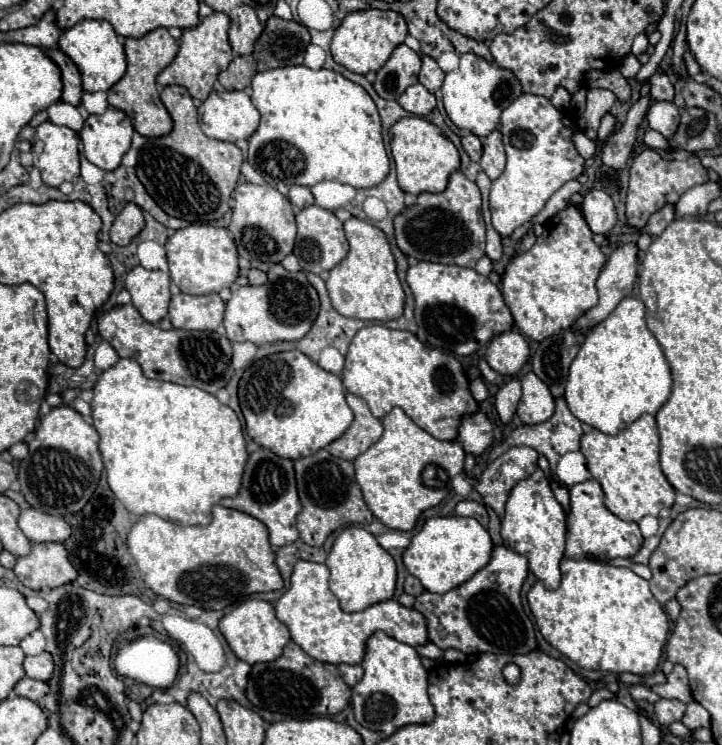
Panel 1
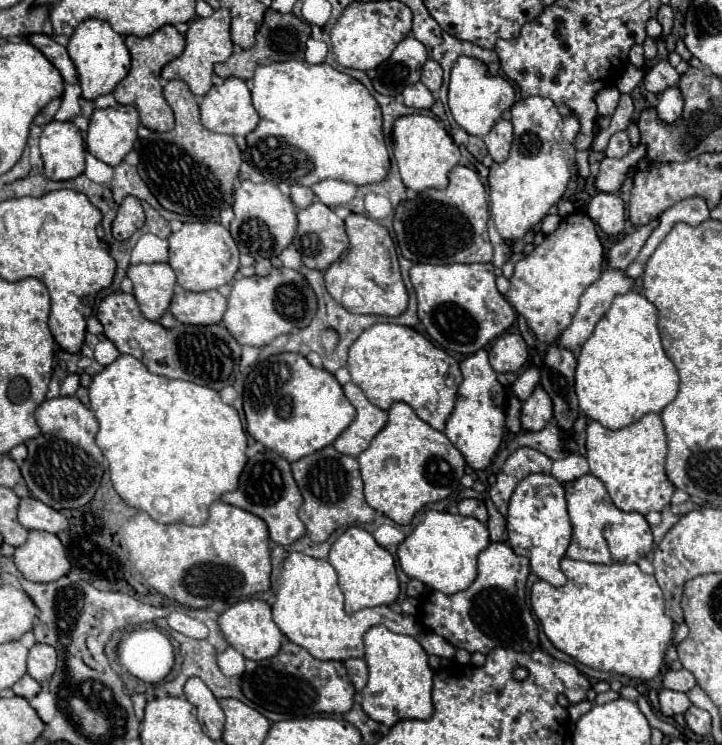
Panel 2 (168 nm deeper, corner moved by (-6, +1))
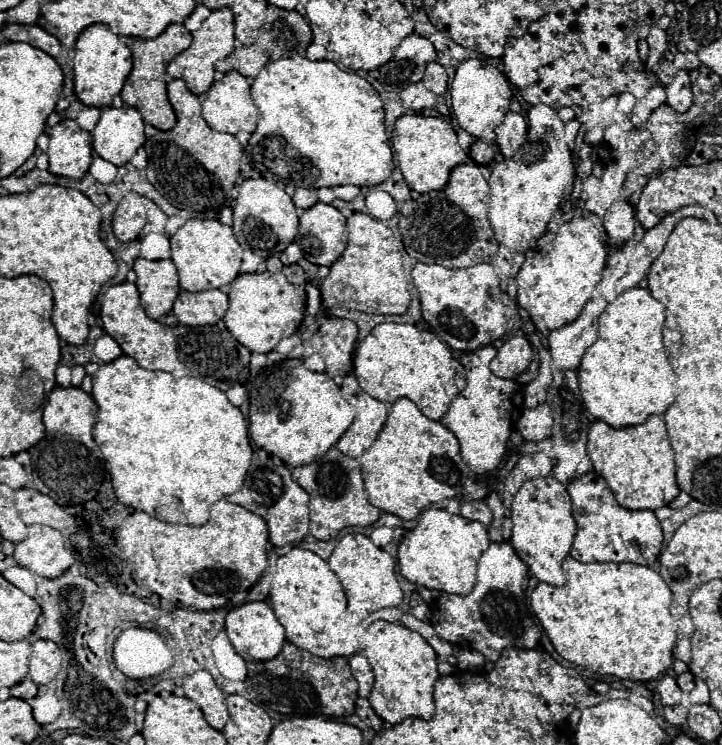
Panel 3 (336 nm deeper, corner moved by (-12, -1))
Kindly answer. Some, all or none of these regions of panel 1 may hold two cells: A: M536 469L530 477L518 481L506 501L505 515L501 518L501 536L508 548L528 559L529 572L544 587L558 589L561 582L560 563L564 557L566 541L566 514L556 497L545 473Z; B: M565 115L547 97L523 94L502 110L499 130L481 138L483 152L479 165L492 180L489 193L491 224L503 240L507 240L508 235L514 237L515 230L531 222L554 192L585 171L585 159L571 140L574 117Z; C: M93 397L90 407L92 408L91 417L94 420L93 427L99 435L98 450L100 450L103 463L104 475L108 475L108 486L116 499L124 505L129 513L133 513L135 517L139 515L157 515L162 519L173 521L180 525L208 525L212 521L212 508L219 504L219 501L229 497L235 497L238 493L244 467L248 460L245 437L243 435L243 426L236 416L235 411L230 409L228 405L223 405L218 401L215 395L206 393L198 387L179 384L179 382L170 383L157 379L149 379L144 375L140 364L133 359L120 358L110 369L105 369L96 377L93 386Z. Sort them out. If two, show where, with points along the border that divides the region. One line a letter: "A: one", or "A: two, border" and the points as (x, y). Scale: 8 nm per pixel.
A: one
B: two, border (499, 129), (504, 146), (505, 163), (503, 171), (492, 180)
C: one

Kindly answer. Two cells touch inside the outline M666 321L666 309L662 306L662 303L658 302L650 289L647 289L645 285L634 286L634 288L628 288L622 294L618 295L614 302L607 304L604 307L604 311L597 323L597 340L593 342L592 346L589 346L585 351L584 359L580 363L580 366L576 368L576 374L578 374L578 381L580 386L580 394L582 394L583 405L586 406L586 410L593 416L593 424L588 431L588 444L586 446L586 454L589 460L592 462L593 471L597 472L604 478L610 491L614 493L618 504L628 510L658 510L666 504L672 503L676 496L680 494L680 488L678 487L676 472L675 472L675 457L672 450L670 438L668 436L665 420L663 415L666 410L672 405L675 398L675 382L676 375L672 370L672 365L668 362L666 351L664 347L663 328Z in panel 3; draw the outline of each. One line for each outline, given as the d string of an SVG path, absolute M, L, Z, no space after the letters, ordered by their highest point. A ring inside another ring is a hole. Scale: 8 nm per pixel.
M645 285L634 286L634 288L628 288L622 294L618 295L614 302L607 304L604 307L604 311L599 318L597 323L597 340L593 342L592 346L589 346L588 350L585 351L584 359L580 363L580 366L576 368L576 374L578 374L578 381L580 386L580 394L582 394L583 405L586 406L586 410L593 416L593 419L604 420L606 424L612 426L612 428L623 428L626 426L640 425L646 422L647 418L653 415L664 415L666 410L672 405L675 398L675 382L676 375L672 370L672 365L668 362L666 351L664 347L663 328L665 327L666 321L666 309L662 306L662 303L658 302L650 289L647 289Z
M653 415L644 424L612 428L604 420L594 420L588 431L586 454L592 462L593 471L604 478L610 491L614 493L618 504L628 510L658 510L672 503L680 494L675 472L675 457L668 436L663 415Z

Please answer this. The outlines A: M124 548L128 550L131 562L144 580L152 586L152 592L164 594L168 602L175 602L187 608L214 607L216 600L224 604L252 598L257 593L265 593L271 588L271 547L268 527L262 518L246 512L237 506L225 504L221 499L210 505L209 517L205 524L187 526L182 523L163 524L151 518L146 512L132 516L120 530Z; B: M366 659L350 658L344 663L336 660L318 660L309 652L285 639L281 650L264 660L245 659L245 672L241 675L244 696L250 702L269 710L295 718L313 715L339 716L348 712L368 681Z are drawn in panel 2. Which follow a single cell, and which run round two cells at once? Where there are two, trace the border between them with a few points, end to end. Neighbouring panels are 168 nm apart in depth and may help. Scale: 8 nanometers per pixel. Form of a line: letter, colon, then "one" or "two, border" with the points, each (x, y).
A: one
B: two, border (342, 663), (345, 665), (347, 676), (357, 694)

